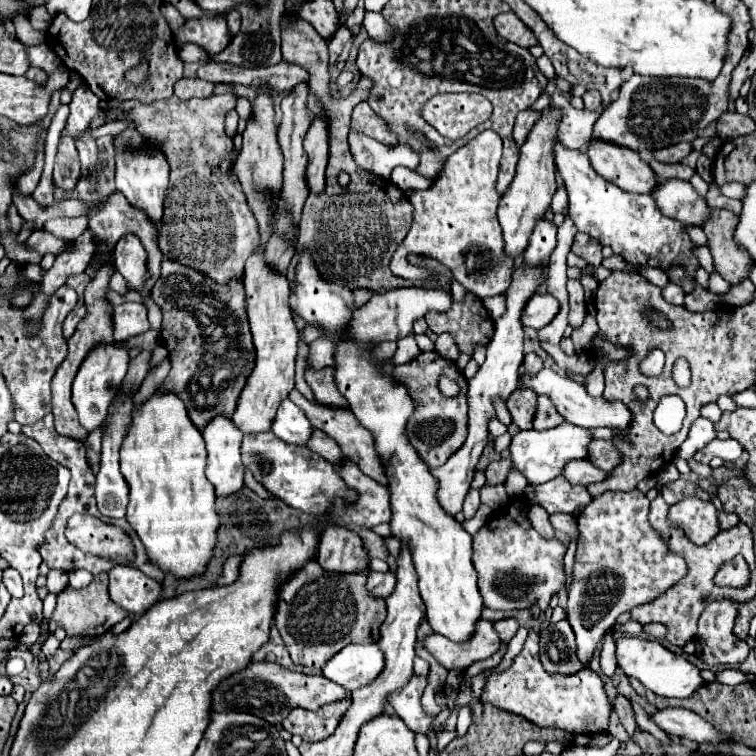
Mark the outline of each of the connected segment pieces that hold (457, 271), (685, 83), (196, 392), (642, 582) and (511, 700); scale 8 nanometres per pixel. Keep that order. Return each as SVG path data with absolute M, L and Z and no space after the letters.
M484 130L482 134L478 134L474 140L470 140L466 146L462 146L460 150L456 150L444 164L442 172L438 174L438 178L434 180L432 188L430 190L416 190L412 196L410 196L410 202L414 206L414 224L408 232L408 236L404 238L404 258L408 254L420 254L420 256L430 256L430 258L436 258L440 260L442 264L446 264L452 272L454 272L454 278L470 292L474 292L478 298L490 298L490 296L500 296L508 290L510 286L510 278L512 278L512 272L514 272L514 260L508 260L508 256L504 256L504 238L502 238L502 228L500 228L500 222L496 218L496 208L498 208L498 202L500 202L500 192L496 190L496 178L498 178L498 162L500 162L500 156L502 156L502 140L500 136L496 136L496 132L492 130Z
M730 34L730 54L724 60L720 76L712 84L694 78L662 78L662 82L646 82L642 76L634 74L622 84L618 100L604 108L596 120L592 140L620 144L624 148L632 148L634 152L656 152L678 142L692 142L708 124L716 122L720 114L728 110L728 86L732 70L738 66L748 46L748 34Z
M162 260L162 274L156 280L156 286L152 286L152 300L162 310L162 342L166 344L168 356L170 356L170 372L164 378L164 382L158 386L160 392L176 392L188 408L188 416L192 424L200 430L212 416L228 416L232 418L232 412L236 408L236 400L246 384L248 374L254 368L254 344L252 334L246 318L246 294L242 280L236 280L236 302L230 298L234 290L228 290L228 284L216 284L214 280L204 278L204 274L184 274L192 272L192 268L184 268L182 264L176 264L172 260Z
M640 490L604 492L592 498L578 518L578 550L574 558L574 580L568 590L568 622L576 634L578 658L588 664L596 644L616 618L634 606L648 604L678 584L688 564L672 554L666 540L648 522L650 502Z
M530 632L524 650L516 656L514 664L500 674L492 674L484 686L482 702L490 702L506 712L520 714L538 726L560 728L570 734L602 734L608 732L612 704L606 696L602 678L582 668L572 676L550 676L538 658L538 634Z

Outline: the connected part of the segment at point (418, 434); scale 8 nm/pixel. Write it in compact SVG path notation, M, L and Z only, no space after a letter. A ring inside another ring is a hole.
M422 352L414 360L402 364L402 366L396 366L392 378L396 382L404 384L408 388L408 394L416 402L416 412L412 412L412 416L408 418L408 424L406 424L406 436L408 436L410 444L414 446L418 456L430 468L442 466L448 460L448 456L452 456L464 444L464 436L468 432L468 402L466 402L468 384L466 384L466 378L462 376L462 372L458 370L458 366L452 360L442 358L438 352ZM440 376L448 376L448 378L456 380L456 384L460 386L460 394L456 398L442 396L442 392L436 386Z

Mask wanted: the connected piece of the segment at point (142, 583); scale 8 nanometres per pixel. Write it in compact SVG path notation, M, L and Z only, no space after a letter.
M116 566L108 572L110 598L130 614L144 614L160 598L160 584L132 566Z

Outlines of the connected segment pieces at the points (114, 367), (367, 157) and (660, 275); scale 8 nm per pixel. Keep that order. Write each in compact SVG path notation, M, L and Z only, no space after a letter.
M108 342L108 344L100 344L100 348L94 348L92 354L84 358L84 364L80 364L80 370L72 384L72 404L78 412L80 424L88 432L102 426L108 406L128 372L128 360L130 360L128 350L124 346L118 346L118 342Z
M349 133L349 148L355 162L368 172L376 172L382 178L390 178L390 172L396 166L416 168L420 164L420 156L416 150L412 150L408 144L398 144L394 148L384 148L384 144L378 144L376 140L360 134Z
M640 268L640 274L650 282L650 284L656 284L660 288L664 288L668 284L668 278L662 270L652 270L652 268Z

